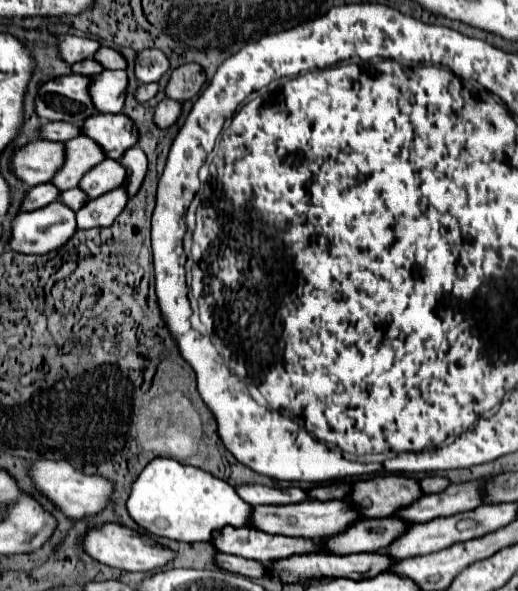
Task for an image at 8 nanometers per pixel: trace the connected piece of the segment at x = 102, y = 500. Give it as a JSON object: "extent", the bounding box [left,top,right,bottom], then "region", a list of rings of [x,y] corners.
{"extent":[30,459,116,517],"region":[[[40,459],[32,465],[30,471],[36,489],[46,495],[56,507],[60,507],[68,517],[92,517],[98,515],[102,509],[106,509],[106,505],[112,499],[112,493],[116,489],[114,481],[102,477],[102,475],[84,475],[78,469],[72,467],[70,461],[60,459],[60,461],[48,461],[48,459]]]}

